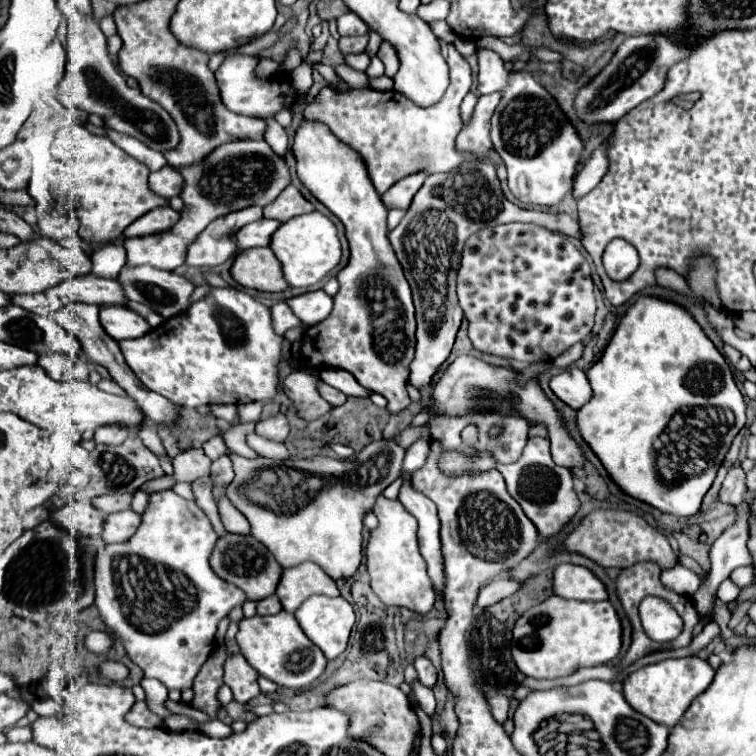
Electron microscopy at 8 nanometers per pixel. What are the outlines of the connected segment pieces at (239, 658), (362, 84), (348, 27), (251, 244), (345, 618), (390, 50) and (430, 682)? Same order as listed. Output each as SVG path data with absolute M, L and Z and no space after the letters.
M242 654L230 656L230 660L226 660L224 684L230 686L236 702L246 704L248 700L252 700L260 694L256 678L258 678L258 672L244 660Z
M342 64L336 68L336 74L350 86L350 88L368 88L370 86L370 78L366 76L366 72L358 72L352 70L350 66Z
M348 12L338 18L338 32L340 36L358 36L358 34L368 34L368 26L362 22L360 16L354 12Z
M256 220L254 224L246 224L246 228L238 230L238 248L246 250L246 248L256 248L256 246L268 246L272 234L276 232L276 228L280 226L278 220Z
M310 596L294 612L294 616L304 634L324 652L328 660L346 650L350 630L356 622L352 606L342 596Z
M382 42L382 46L380 46L380 50L378 50L378 58L384 62L384 66L386 66L386 76L394 76L396 72L398 72L398 68L400 68L400 60L398 60L398 52L396 52L396 48L390 44L390 42Z
M416 658L414 666L416 666L420 682L432 690L438 682L438 670L432 666L432 662L428 658Z

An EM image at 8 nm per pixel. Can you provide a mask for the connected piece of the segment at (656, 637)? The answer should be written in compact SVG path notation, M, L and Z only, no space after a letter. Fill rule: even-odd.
M654 596L642 600L640 618L642 618L644 632L654 642L670 642L682 630L682 620L678 612L668 602Z

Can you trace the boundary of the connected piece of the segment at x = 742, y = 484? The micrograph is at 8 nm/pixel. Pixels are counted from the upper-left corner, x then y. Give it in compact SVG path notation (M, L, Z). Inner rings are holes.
M734 466L728 472L728 476L726 476L726 480L724 480L722 488L720 488L718 500L722 504L730 504L730 506L738 508L738 504L742 504L742 500L746 498L746 494L748 494L746 474L744 474L744 470L740 466Z

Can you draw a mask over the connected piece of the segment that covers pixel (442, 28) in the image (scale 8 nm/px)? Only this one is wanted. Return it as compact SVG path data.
M432 22L432 32L440 38L440 40L446 40L446 42L452 42L454 38L454 32L450 30L450 26L446 22Z

